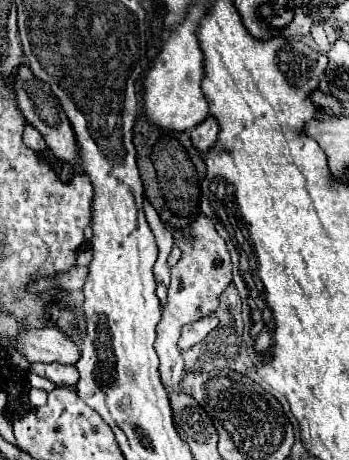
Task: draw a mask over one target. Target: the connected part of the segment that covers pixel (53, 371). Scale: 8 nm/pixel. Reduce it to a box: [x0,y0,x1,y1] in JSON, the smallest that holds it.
[31,363,79,385]

